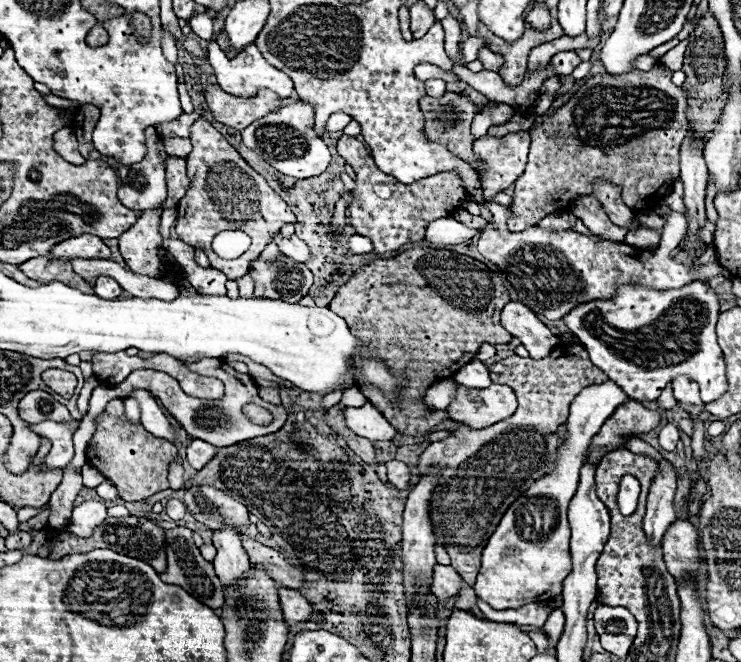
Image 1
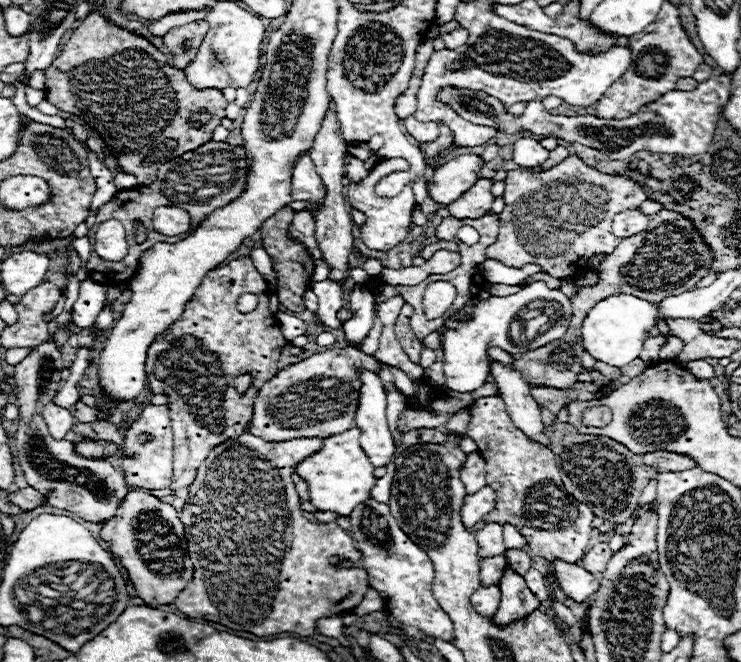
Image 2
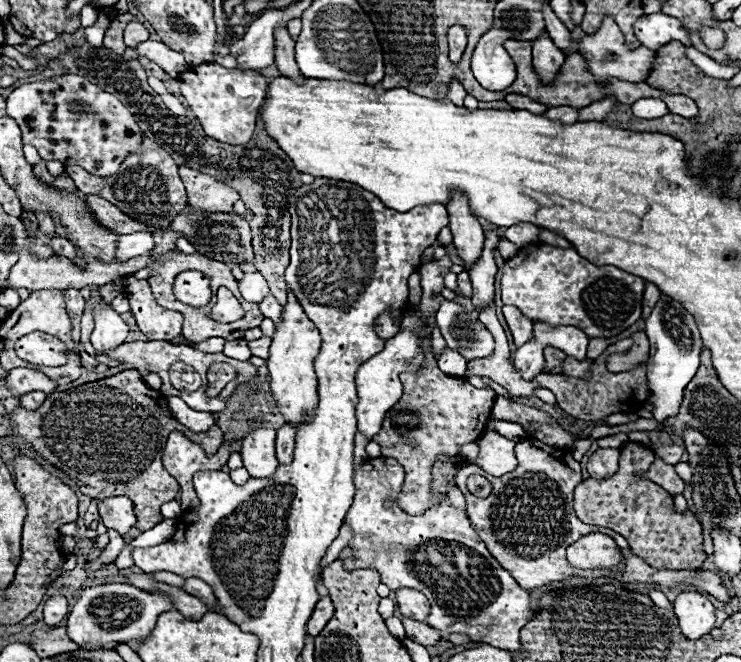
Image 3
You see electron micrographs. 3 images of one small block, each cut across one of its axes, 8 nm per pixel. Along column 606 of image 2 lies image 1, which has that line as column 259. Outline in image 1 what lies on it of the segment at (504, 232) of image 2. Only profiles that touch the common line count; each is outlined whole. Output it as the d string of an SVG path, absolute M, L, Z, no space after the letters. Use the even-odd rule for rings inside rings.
M198 118L190 128L190 140L194 144L192 152L186 158L190 188L176 208L176 234L182 242L204 248L210 258L210 266L222 270L228 280L238 280L248 272L248 264L256 256L260 256L272 234L276 234L284 224L294 222L296 218L288 204L284 204L284 200L280 200L280 196L272 192L268 182L240 158L240 154L218 130L214 130L210 122ZM224 162L230 162L234 166L220 166ZM224 230L242 230L252 236L252 246L246 250L246 256L240 256L236 260L224 260L210 250L212 238Z

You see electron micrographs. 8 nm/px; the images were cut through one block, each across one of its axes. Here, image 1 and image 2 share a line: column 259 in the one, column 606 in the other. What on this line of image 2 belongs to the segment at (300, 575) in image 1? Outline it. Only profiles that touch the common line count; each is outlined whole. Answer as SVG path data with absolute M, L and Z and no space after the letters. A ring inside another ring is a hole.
M598 542L582 556L582 568L586 568L592 574L602 574L610 558L612 558L612 550L608 548L608 542Z

